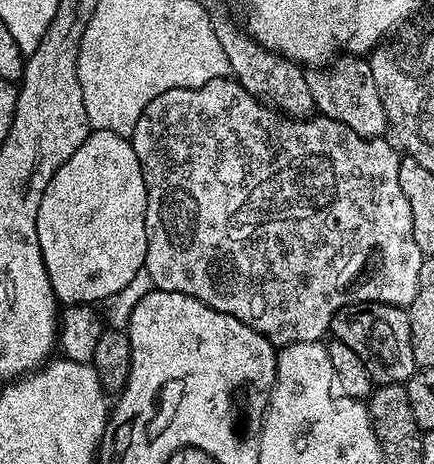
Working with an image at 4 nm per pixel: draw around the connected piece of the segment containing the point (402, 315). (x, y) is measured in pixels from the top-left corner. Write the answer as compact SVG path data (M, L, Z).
M351 303L348 307L341 307L332 317L329 334L344 341L344 345L364 361L371 384L405 385L414 376L416 364L412 353L409 310L390 303Z

